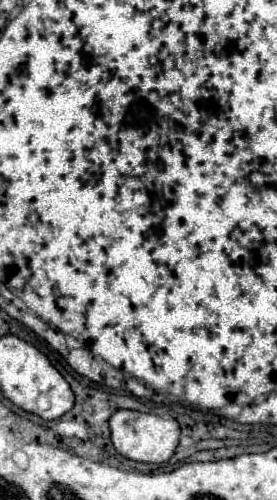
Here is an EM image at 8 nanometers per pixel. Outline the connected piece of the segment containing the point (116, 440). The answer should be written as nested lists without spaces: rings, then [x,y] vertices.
[[[116,411],[110,417],[110,439],[114,443],[114,449],[132,459],[132,461],[142,461],[142,463],[164,463],[168,461],[180,439],[180,425],[176,419],[166,419],[150,413],[136,413],[136,411]]]

